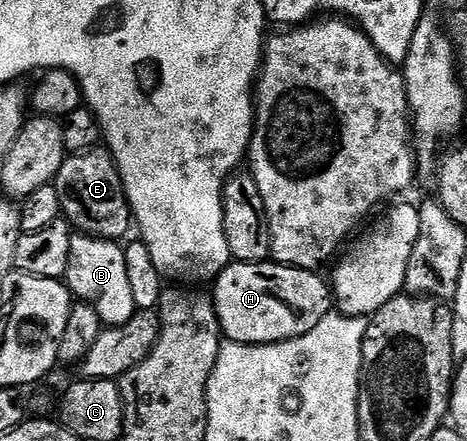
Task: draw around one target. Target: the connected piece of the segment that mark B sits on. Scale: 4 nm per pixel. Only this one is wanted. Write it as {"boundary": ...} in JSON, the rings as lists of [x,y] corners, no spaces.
{"boundary":[[[81,232],[75,233],[64,281],[75,299],[89,303],[96,308],[96,312],[100,312],[103,327],[128,324],[128,320],[132,320],[136,313],[132,287],[128,281],[126,252],[118,242],[110,242],[106,238],[91,238],[89,234]]]}

